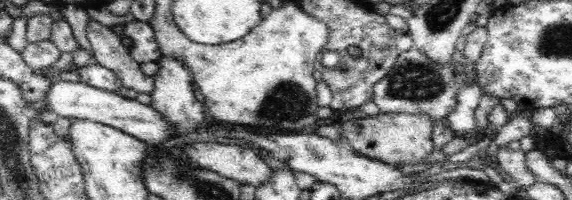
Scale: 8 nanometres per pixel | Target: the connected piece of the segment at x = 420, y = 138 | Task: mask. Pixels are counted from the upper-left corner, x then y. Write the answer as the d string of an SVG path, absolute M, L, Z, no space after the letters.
M383 113L375 117L358 118L345 121L339 132L351 148L363 156L381 161L387 165L413 166L425 161L434 151L431 140L433 120L427 113Z

